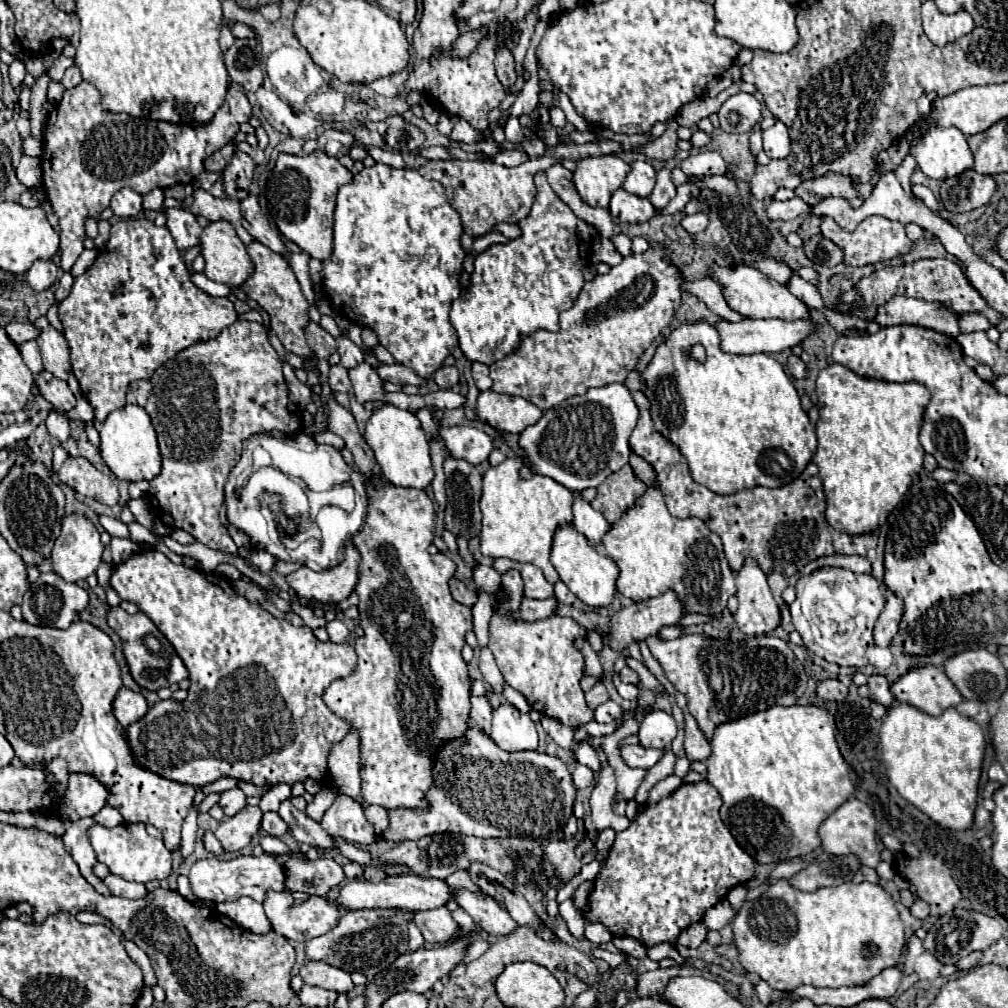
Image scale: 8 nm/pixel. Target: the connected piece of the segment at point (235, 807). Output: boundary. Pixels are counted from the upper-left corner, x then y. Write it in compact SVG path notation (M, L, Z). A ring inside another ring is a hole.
M235 787L235 789L229 789L229 791L223 791L221 793L219 805L223 807L225 815L231 817L231 815L239 813L247 805L247 797L245 797L245 793L239 787Z

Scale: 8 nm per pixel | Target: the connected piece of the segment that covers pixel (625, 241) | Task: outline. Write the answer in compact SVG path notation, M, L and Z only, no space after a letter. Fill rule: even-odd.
M624 234L615 235L612 238L612 242L617 251L619 251L623 257L627 257L633 254L632 242L628 236Z

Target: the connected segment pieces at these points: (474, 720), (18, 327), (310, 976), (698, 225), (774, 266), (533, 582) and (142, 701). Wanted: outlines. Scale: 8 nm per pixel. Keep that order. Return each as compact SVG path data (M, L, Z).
M471 697L471 725L479 727L485 735L491 731L491 705L485 697Z
M17 321L9 323L5 329L7 329L7 335L11 337L11 341L17 343L17 345L23 343L23 341L35 339L37 333L39 333L39 329L33 323L17 323Z
M309 961L301 967L299 971L301 979L305 985L313 985L313 987L321 987L321 989L331 989L337 993L349 993L355 985L351 981L351 975L331 967L323 961Z
M695 213L695 215L689 215L689 217L681 219L681 225L683 225L691 235L697 235L699 231L703 231L703 229L707 227L707 223L709 223L709 219L707 219L707 215L703 215L703 213Z
M763 257L759 261L747 261L745 265L753 265L755 269L759 269L761 273L775 279L781 285L785 285L793 275L793 271L789 269L789 265L785 261L779 261L779 259L773 259L773 257Z
M519 565L519 571L525 581L527 599L549 599L553 597L553 585L543 577L535 565Z
M121 687L119 695L113 703L113 713L123 727L129 727L129 725L137 723L139 719L143 719L147 711L149 711L147 699L141 693L135 693L127 687Z

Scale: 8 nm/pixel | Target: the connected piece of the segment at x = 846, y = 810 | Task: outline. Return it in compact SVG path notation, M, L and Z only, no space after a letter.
M855 797L847 799L831 817L827 817L819 829L823 839L823 851L833 855L855 855L863 865L877 867L881 861L879 845L877 845L877 821L871 807Z

